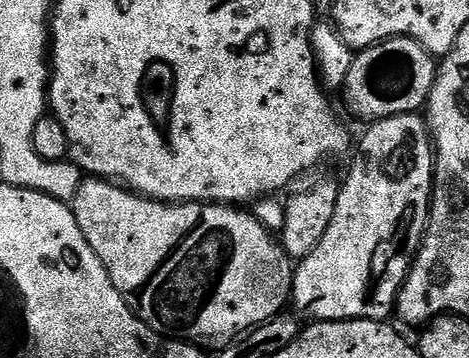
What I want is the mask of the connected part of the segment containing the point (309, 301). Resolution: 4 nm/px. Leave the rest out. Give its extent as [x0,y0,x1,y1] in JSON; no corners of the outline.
[289,113,436,321]

